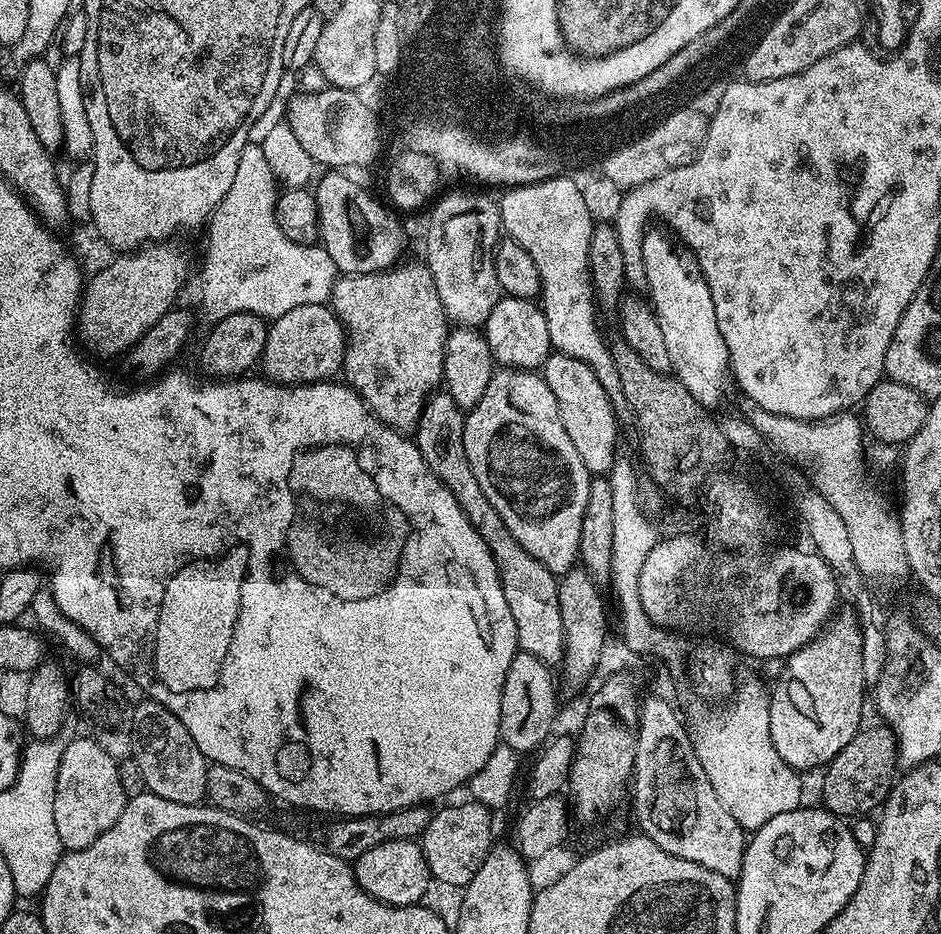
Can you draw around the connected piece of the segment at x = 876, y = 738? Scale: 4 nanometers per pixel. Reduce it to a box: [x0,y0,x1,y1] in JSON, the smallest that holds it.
[822,726,898,818]

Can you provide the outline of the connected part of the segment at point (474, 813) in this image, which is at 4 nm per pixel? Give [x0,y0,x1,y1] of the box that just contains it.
[422,799,493,890]

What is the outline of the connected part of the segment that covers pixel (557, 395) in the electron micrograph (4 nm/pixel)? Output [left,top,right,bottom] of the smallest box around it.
[542,351,620,478]

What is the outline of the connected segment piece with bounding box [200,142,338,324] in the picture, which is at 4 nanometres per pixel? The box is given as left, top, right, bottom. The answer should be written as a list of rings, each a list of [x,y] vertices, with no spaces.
[[[249,142],[239,155],[233,185],[213,212],[206,230],[208,250],[200,272],[202,314],[206,323],[216,323],[232,313],[254,313],[273,320],[296,306],[325,304],[331,299],[338,279],[334,260],[323,245],[296,243],[282,234],[276,218],[277,195],[278,185],[265,151],[258,142]]]

